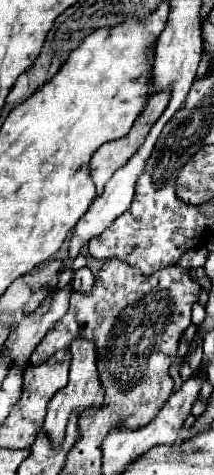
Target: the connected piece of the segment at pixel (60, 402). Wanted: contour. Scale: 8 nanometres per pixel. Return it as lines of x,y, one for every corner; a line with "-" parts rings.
78,337
76,341
72,341
70,351
72,351
72,363
70,363
68,385
64,389
60,389
60,393
56,393
52,397
52,401
48,403
48,413
46,413
46,421
42,427
48,433
54,447
60,445
60,441
64,437
64,429
66,429
70,413
72,411
84,413
90,403
98,405
98,403
102,403
102,397
104,397
104,387
100,383
100,375
98,375
98,367
96,367
96,345
94,345
94,341

